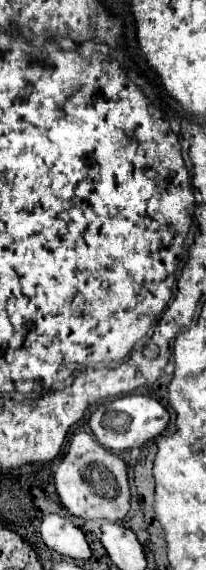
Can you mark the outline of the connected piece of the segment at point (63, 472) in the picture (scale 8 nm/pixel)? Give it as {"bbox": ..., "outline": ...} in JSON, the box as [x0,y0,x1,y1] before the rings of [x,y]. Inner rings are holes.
{"bbox":[53,432,129,522],"outline":[[[77,432],[71,442],[69,450],[59,462],[53,472],[55,488],[63,502],[63,506],[81,518],[101,518],[109,522],[121,520],[129,510],[129,482],[127,482],[127,466],[125,462],[113,454],[111,450],[103,448],[97,440],[93,440],[87,432]]]}

